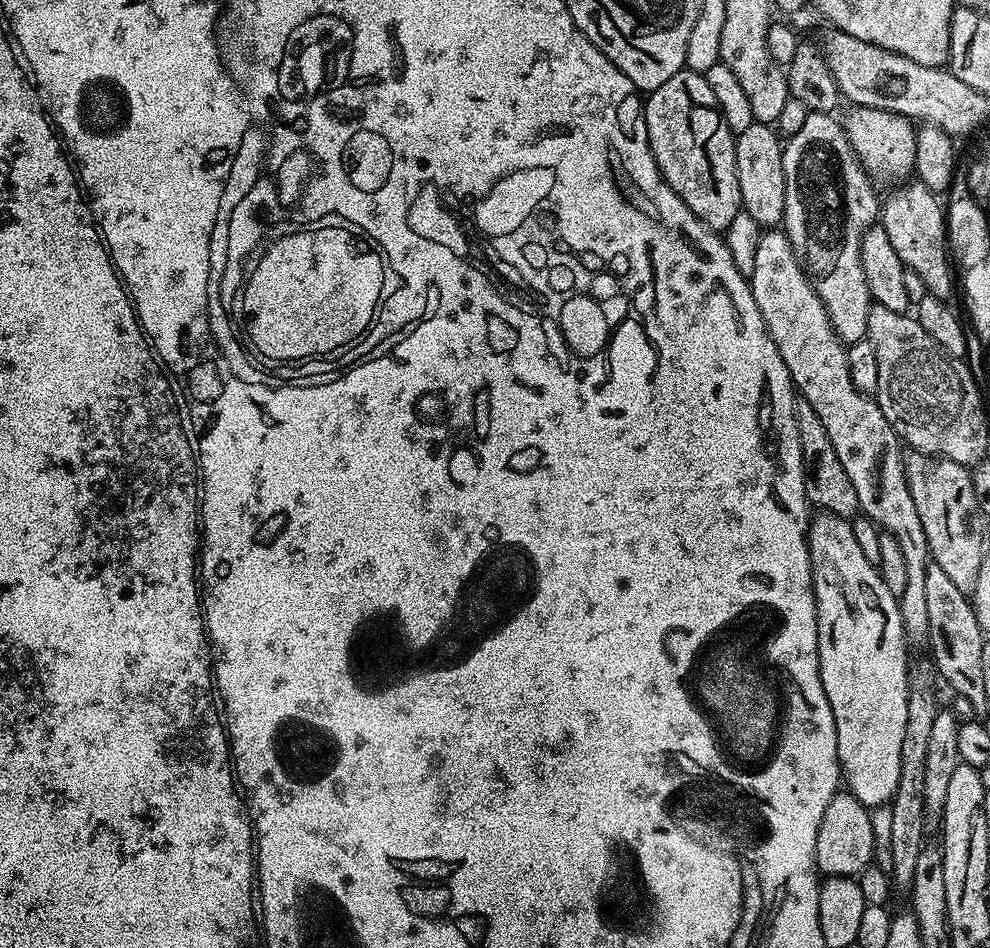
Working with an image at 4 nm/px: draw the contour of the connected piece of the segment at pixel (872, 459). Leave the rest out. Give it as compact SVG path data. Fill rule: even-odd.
M764 230L760 233L758 251L754 254L754 270L750 277L754 302L758 302L758 310L762 314L762 322L774 342L778 346L778 354L782 354L782 362L786 362L786 370L790 370L792 387L796 389L799 399L810 402L814 406L814 414L818 414L822 426L826 426L826 434L830 434L830 443L846 469L850 483L854 485L854 494L858 494L860 512L873 520L877 528L888 532L898 542L902 555L906 558L906 590L898 598L904 635L913 645L924 644L928 639L928 624L925 599L926 568L930 561L926 530L922 530L922 518L918 518L918 509L914 506L914 498L910 498L910 486L906 482L904 470L905 453L900 452L902 441L896 431L886 422L886 414L876 405L875 399L865 392L860 392L850 382L850 366L848 365L848 349L840 335L834 330L830 318L826 314L826 306L822 306L822 298L808 281L804 265L794 254L788 236L782 230Z

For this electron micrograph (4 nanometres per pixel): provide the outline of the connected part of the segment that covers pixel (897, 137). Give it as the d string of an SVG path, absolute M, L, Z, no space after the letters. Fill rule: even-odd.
M852 106L847 110L849 112L842 116L844 133L847 134L850 146L869 177L877 181L896 180L892 182L900 182L911 177L916 166L917 125L907 116L899 116L877 108Z

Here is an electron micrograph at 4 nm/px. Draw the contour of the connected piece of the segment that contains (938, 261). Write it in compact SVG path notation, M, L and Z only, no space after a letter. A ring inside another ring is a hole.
M904 182L889 194L882 204L882 227L890 238L890 246L898 250L905 268L914 270L928 287L931 295L948 300L954 286L954 268L950 263L948 230L945 209L940 206L937 193L919 182Z

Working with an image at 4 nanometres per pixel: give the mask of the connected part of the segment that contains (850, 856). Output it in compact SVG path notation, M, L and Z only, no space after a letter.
M838 790L834 798L830 798L830 806L826 806L826 814L822 814L822 826L818 826L818 842L816 843L816 866L824 876L859 877L869 864L873 863L876 854L876 839L872 825L872 813L858 798L854 798L847 790Z

